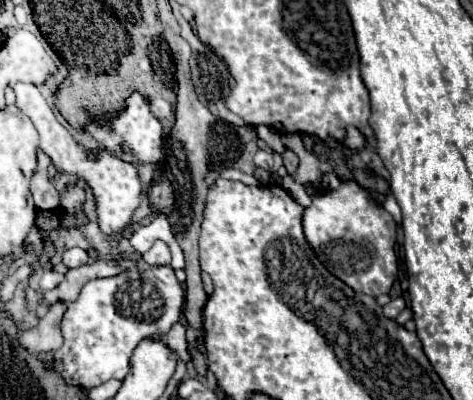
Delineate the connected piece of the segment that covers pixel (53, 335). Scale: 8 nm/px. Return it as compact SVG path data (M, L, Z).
M55 303L53 307L49 307L49 311L39 319L39 323L35 327L19 333L21 347L25 347L31 355L55 351L57 347L61 347L59 323L61 323L63 313L65 313L63 303Z

